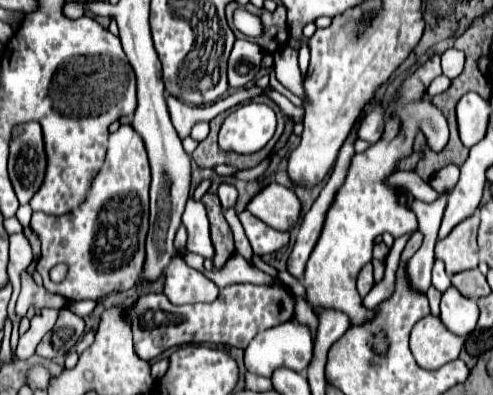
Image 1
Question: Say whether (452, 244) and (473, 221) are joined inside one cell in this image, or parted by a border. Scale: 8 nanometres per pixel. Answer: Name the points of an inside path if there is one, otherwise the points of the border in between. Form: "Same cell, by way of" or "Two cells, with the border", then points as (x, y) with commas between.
Same cell, by way of (461, 232)

